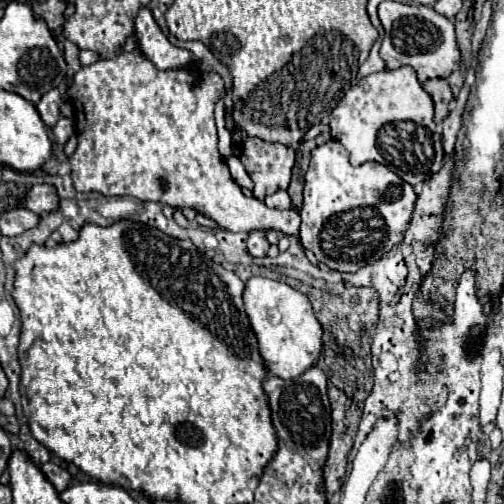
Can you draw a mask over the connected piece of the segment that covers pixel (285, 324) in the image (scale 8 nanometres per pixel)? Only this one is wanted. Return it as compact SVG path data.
M252 277L248 281L244 301L252 329L260 343L260 353L266 359L272 375L292 379L302 375L308 367L316 365L322 347L322 325L314 317L312 305L306 295L286 283L266 277Z

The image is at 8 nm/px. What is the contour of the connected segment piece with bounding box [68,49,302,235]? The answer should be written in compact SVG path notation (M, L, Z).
M136 49L82 67L74 75L68 97L74 109L78 149L70 157L76 191L98 191L106 197L130 195L174 209L190 207L228 231L272 231L298 235L298 211L268 209L262 201L242 195L218 153L214 109L224 81L214 71L158 71Z

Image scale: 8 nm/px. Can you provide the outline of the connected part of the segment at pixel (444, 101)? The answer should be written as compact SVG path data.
M430 79L424 83L424 89L430 93L430 97L434 99L434 105L436 105L436 115L434 115L434 121L436 123L442 123L444 117L448 115L448 105L452 101L452 91L450 91L450 85L446 79Z

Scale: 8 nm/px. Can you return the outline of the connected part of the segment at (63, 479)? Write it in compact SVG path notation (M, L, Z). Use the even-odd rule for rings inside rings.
M44 463L44 465L42 465L42 471L44 471L44 475L48 477L48 481L56 487L58 493L62 493L62 491L72 483L72 475L70 475L66 469L58 467L56 463Z

